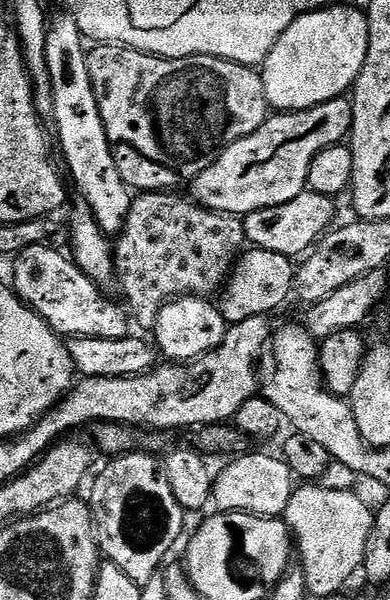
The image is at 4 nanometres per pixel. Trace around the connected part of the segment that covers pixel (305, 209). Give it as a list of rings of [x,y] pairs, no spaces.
[[[305,189],[295,200],[279,204],[275,208],[263,208],[244,215],[245,241],[258,250],[270,250],[290,256],[304,255],[312,251],[323,235],[334,225],[338,203],[327,196],[319,196],[315,191]]]

